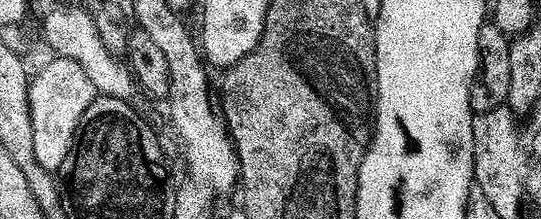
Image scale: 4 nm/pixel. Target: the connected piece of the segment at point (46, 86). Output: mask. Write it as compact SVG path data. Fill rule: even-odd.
M54 55L53 60L49 60L29 81L29 109L31 110L31 138L35 146L35 158L39 162L39 166L50 170L60 169L63 158L67 158L67 154L73 145L73 139L77 133L79 126L79 118L83 118L83 110L87 110L87 106L91 106L95 95L95 89L91 78L87 78L87 70L83 70L83 66L79 66L79 62L75 62L66 56Z

